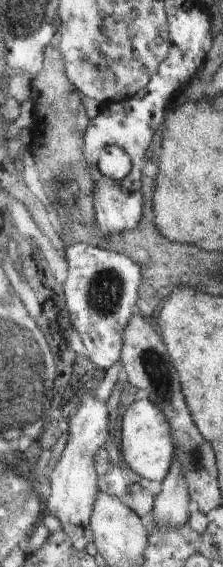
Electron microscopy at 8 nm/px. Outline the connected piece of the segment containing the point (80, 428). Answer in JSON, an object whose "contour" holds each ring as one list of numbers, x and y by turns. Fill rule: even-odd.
{"contour":[[86,394,81,398,78,413,70,420,69,438,60,460,53,467,48,478,46,504,48,514,61,521,62,529,69,536,76,551,84,551,86,546,94,542,94,532,91,530,91,518,94,515,94,504,99,499,97,488,97,473,94,457,104,446,108,434,108,410,105,402,99,402,96,397]]}

